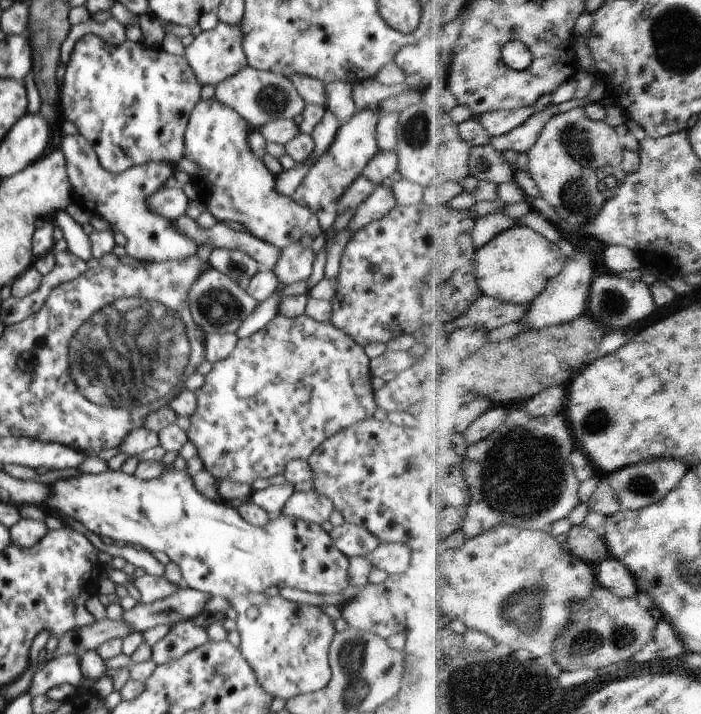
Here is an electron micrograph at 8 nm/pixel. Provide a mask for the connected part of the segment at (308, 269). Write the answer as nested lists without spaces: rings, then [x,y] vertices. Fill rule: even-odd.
[[[299,242],[290,243],[290,246],[281,249],[280,258],[273,268],[279,284],[287,287],[293,282],[306,281],[312,274],[314,258],[311,247],[302,246]]]

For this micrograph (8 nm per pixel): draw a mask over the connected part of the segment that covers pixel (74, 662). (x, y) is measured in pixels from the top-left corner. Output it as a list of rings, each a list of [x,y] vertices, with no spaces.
[[[62,655],[42,664],[34,674],[27,691],[33,696],[46,695],[54,687],[70,685],[79,688],[81,680],[79,657]]]

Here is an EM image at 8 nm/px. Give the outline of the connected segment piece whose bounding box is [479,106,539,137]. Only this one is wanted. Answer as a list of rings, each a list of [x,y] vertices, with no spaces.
[[[526,106],[522,110],[513,111],[500,109],[484,113],[479,119],[492,137],[501,137],[525,125],[526,122],[539,112],[538,108],[538,106]]]

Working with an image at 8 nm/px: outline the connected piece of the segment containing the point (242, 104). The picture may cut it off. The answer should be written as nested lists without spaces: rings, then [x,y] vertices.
[[[250,65],[219,82],[215,86],[214,98],[234,109],[253,129],[276,119],[293,119],[302,114],[307,105],[287,76],[259,71]]]

